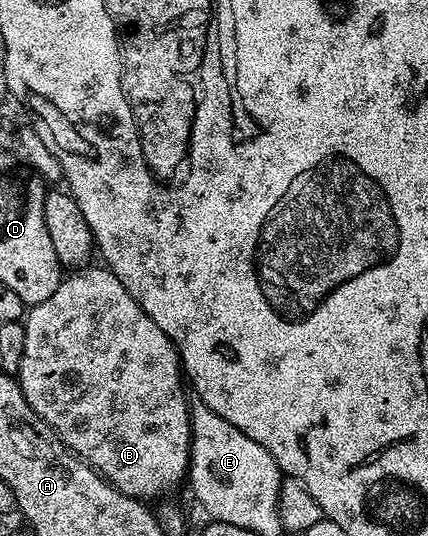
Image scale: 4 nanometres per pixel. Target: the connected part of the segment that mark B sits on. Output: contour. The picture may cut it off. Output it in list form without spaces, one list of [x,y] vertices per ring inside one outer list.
[[[86,267],[81,271],[71,272],[69,276],[59,283],[56,291],[52,291],[52,295],[48,295],[48,299],[44,299],[44,303],[33,306],[27,312],[24,318],[26,327],[24,359],[18,368],[16,380],[21,385],[32,411],[36,411],[36,415],[40,415],[40,419],[44,419],[44,423],[48,423],[48,427],[54,429],[55,435],[81,461],[88,462],[103,479],[109,481],[111,485],[116,486],[118,490],[129,497],[139,499],[162,497],[165,493],[172,492],[181,481],[183,484],[187,480],[190,471],[191,402],[186,401],[188,389],[184,384],[182,362],[179,361],[178,351],[168,339],[168,335],[164,335],[164,331],[160,331],[160,327],[156,327],[156,323],[152,323],[152,319],[140,307],[140,303],[136,299],[132,299],[132,295],[124,287],[124,283],[120,283],[120,279],[116,279],[116,275],[105,267],[94,268]]]

